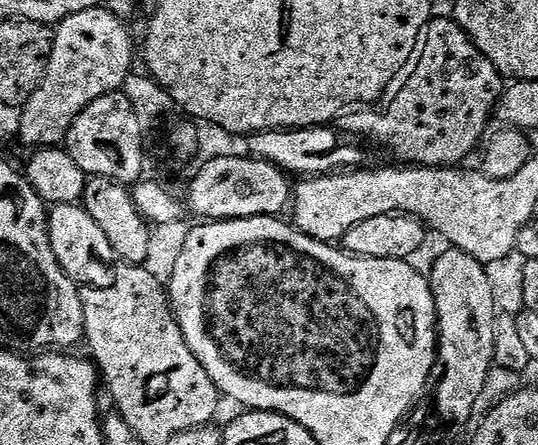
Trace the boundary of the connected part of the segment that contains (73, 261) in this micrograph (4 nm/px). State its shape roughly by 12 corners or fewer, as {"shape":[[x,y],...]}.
{"shape":[[53,206],[50,245],[80,287],[114,285],[118,260],[83,206]]}

